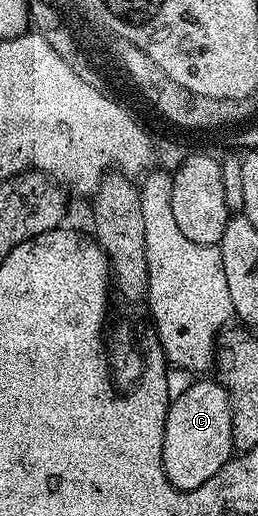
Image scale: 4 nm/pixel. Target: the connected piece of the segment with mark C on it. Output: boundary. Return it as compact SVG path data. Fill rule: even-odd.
M217 380L195 382L188 390L174 395L167 408L165 440L163 441L163 467L165 476L179 490L201 488L233 456L233 420L231 401L227 390Z

